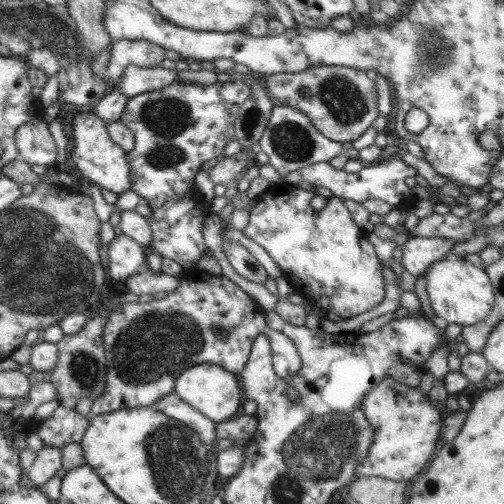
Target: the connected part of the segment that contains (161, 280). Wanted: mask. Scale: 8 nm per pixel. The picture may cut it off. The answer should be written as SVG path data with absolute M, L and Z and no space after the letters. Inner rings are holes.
M145 268L141 272L124 280L124 285L128 292L132 294L150 294L156 297L171 293L178 288L180 277L170 276L170 274L154 273Z

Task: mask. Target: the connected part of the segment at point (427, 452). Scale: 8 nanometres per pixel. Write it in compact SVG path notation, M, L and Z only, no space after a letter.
M385 378L362 401L362 410L375 430L369 455L356 468L356 478L378 476L395 482L407 482L420 475L433 459L441 437L444 415L436 410L421 389L410 388Z

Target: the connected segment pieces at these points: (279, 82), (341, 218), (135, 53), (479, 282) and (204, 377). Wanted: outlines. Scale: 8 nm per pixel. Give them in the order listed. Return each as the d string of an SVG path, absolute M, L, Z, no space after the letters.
M319 65L302 72L283 72L262 79L267 96L279 105L290 106L304 113L308 120L334 142L356 142L371 129L379 115L376 82L357 68Z
M285 180L269 183L267 190L258 196L256 204L249 210L249 223L243 233L266 249L285 278L291 282L295 292L303 295L314 308L334 312L344 319L352 318L374 308L384 300L383 265L378 260L373 245L368 241L369 232L354 223L343 200L332 195L324 209L316 211L310 206L314 195L313 191L291 185Z
M113 40L107 64L111 87L117 87L128 65L138 67L160 67L165 59L165 48L148 40Z
M449 256L433 262L424 274L426 290L435 314L450 324L462 327L479 323L490 314L496 299L488 273L484 268L470 263L467 258Z
M194 363L194 366L180 371L174 381L174 392L186 404L215 423L235 418L234 414L238 412L241 405L240 398L243 397L243 391L240 390L235 373L212 363Z

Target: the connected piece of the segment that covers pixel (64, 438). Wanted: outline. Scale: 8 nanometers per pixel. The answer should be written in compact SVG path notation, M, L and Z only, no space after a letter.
M60 404L52 416L39 419L36 434L44 445L61 450L65 445L81 443L89 421L90 416L82 416L76 408L68 409Z

